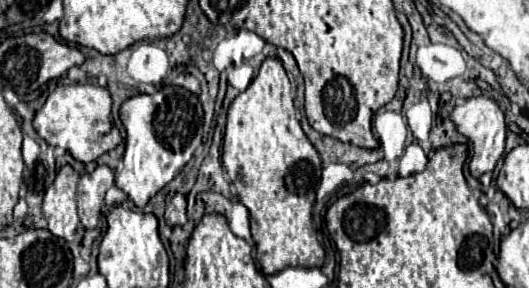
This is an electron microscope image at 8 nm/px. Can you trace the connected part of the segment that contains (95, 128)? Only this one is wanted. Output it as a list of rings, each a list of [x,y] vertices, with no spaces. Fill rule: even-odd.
[[[71,83],[57,85],[47,97],[41,111],[33,119],[33,127],[51,147],[63,147],[81,163],[91,163],[103,153],[109,153],[121,141],[119,131],[111,123],[111,95],[97,83]]]

